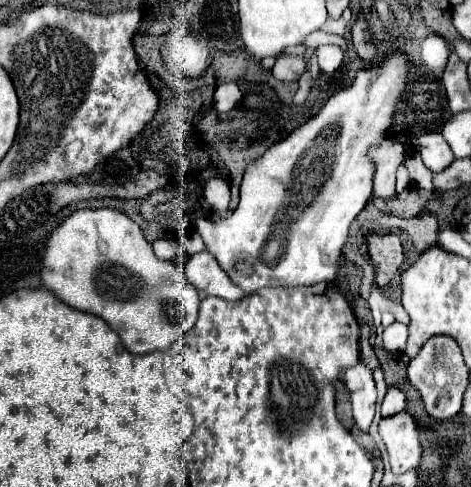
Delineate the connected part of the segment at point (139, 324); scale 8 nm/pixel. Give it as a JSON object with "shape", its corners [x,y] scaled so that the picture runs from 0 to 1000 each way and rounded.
{"shape":[[[214,425],[159,433],[108,478],[91,524],[87,589],[108,598],[146,630],[197,643],[227,659],[282,729],[359,717],[418,659],[423,610],[401,573],[393,573],[393,556],[384,556],[367,536],[333,532],[295,462],[248,429]]]}

